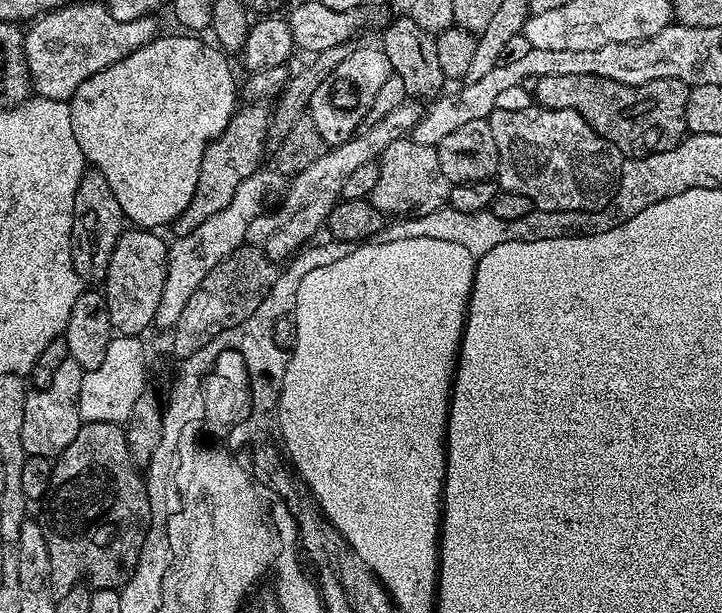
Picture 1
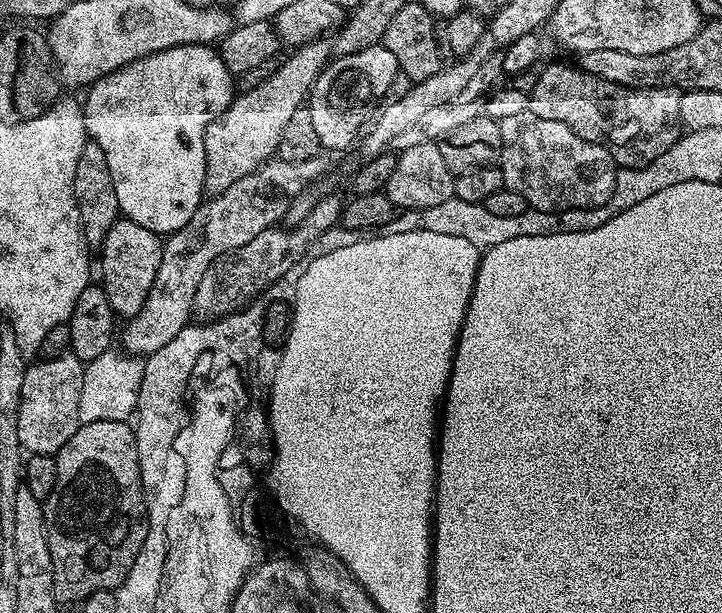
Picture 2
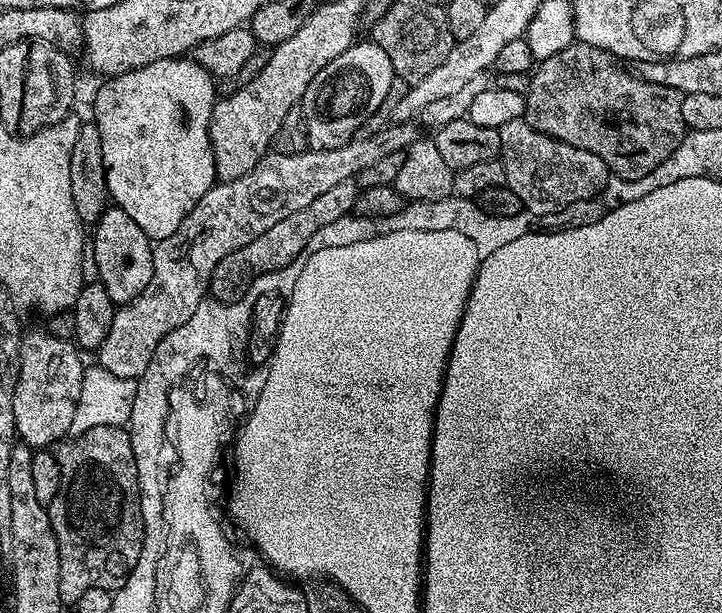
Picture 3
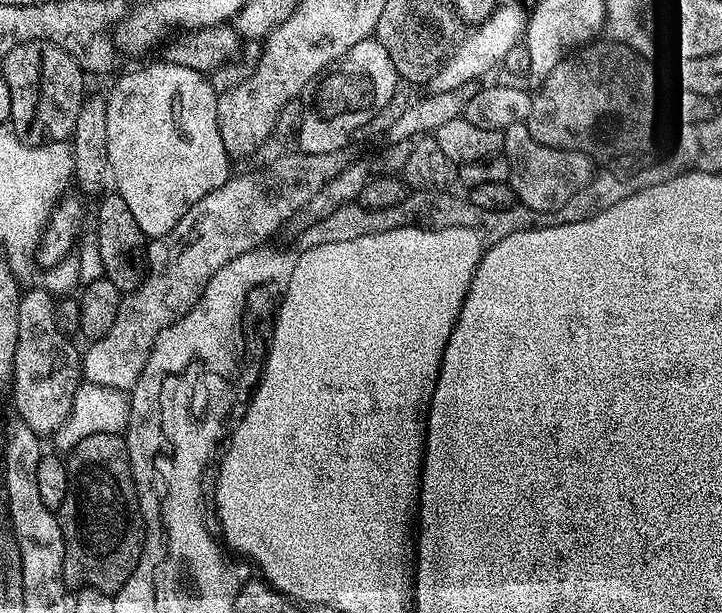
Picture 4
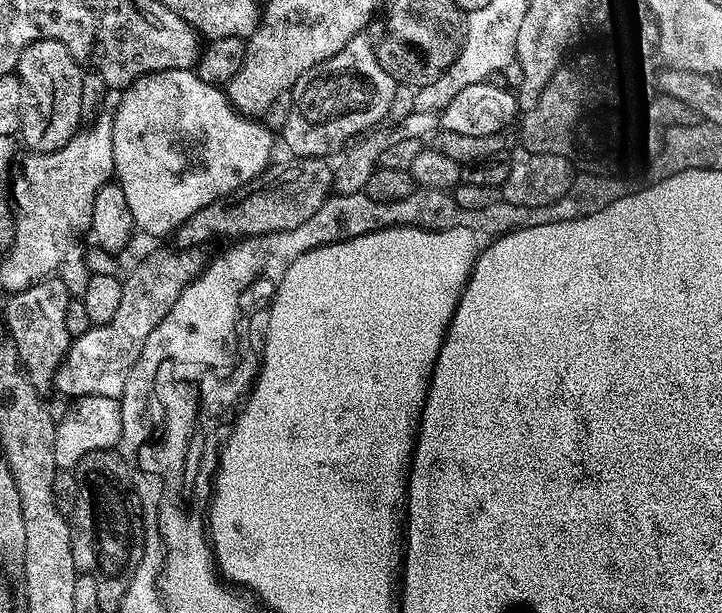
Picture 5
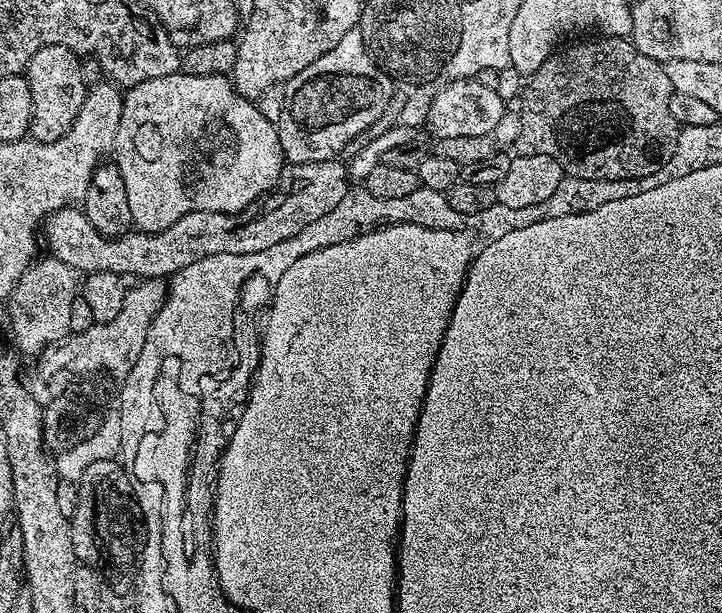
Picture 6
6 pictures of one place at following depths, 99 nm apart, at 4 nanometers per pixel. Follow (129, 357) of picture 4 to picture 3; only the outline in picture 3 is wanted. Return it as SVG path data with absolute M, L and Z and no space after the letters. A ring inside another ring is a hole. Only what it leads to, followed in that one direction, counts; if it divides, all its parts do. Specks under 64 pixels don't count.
M393 122L370 138L353 138L334 150L294 154L273 151L263 156L250 174L213 184L202 202L186 214L182 226L178 226L170 238L153 247L154 274L150 286L146 286L138 298L117 307L114 322L110 322L110 334L106 334L106 342L98 349L98 364L118 378L139 378L162 338L172 330L178 330L178 326L182 326L205 301L209 291L207 281L222 258L254 241L270 226L309 205L338 183L355 181L366 166L383 156L394 154L394 150L406 150L418 138L416 126L412 122ZM198 258L202 282L198 281Z

